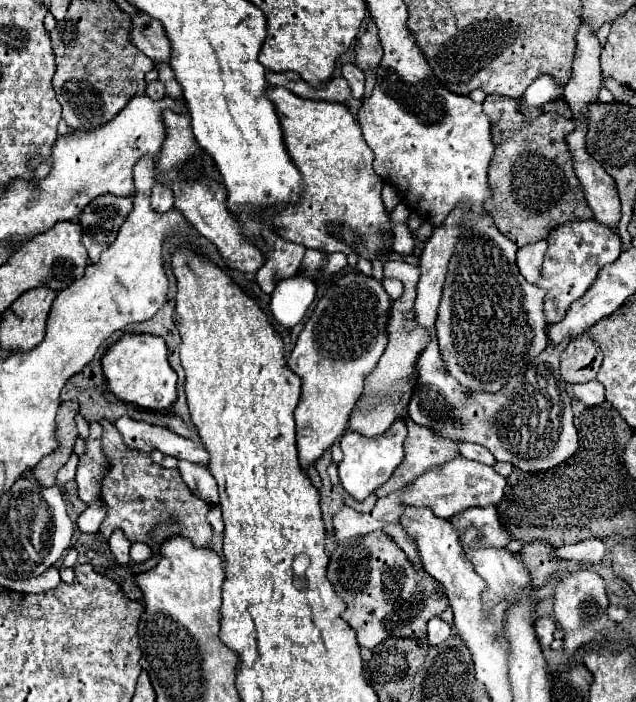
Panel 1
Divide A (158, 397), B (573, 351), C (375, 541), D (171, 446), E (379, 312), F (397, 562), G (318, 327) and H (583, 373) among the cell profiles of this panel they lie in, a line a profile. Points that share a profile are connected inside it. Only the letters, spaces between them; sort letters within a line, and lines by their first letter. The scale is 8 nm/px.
A
B H
C F
D
E G

